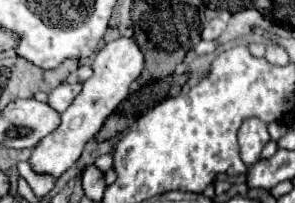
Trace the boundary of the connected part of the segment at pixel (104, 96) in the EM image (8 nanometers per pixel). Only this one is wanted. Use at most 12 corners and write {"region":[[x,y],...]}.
{"region":[[134,37],[98,51],[94,73],[30,157],[60,177],[144,69]]}

